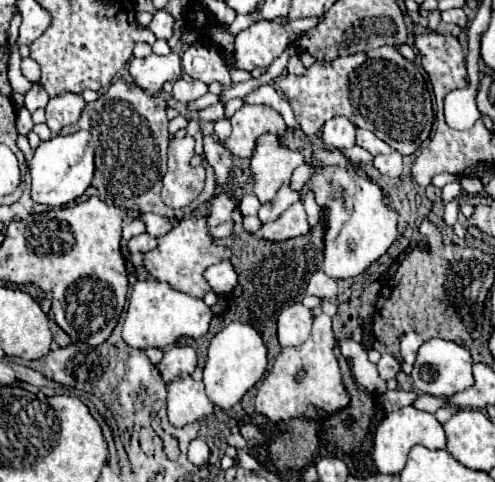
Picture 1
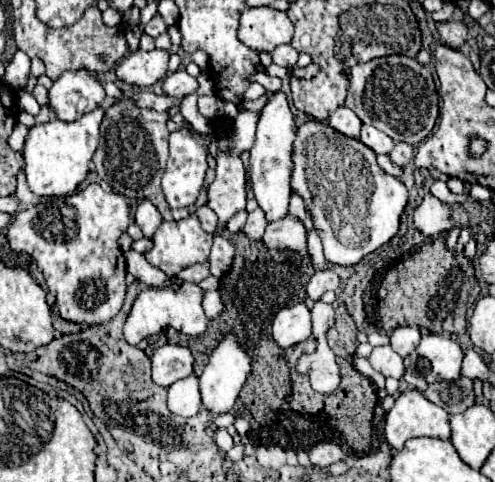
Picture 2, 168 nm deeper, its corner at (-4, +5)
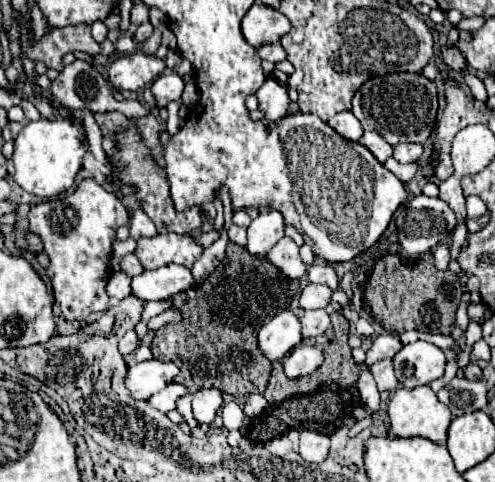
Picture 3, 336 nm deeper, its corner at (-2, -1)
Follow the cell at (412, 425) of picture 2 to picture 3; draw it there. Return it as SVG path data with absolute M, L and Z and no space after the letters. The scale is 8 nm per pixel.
M418 386L412 390L400 388L390 396L390 404L388 404L388 416L390 416L390 434L392 436L422 436L428 438L436 444L446 444L446 432L448 426L452 422L452 412L450 408L446 408L446 404L442 404L436 396L436 392L432 392L432 388L426 386Z

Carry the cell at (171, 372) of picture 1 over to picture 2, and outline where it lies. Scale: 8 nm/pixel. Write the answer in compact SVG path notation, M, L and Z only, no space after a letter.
M166 344L152 352L152 380L164 388L192 374L194 358L186 346Z

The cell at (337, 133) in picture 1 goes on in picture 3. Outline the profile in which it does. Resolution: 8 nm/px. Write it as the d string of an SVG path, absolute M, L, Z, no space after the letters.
M340 112L336 114L334 118L328 120L328 124L346 140L352 140L352 142L358 142L362 138L362 124L360 120L352 114L352 112Z

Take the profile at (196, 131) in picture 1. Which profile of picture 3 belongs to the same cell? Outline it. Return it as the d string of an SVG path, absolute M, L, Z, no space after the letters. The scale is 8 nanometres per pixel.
M74 60L72 64L64 66L64 70L58 74L56 80L52 80L52 86L50 86L50 92L52 96L62 102L66 108L70 110L76 110L76 108L88 108L92 112L108 112L108 110L120 110L124 112L126 116L146 116L150 110L140 104L138 100L124 100L124 102L118 102L112 94L112 88L110 84L104 80L104 76L98 72L98 68L90 62L84 62L84 60Z

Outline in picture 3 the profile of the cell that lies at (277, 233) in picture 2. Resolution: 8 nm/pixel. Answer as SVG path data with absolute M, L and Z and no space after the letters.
M284 236L278 244L274 244L274 248L268 252L266 258L288 278L302 278L306 274L306 266L300 260L298 246L288 236Z

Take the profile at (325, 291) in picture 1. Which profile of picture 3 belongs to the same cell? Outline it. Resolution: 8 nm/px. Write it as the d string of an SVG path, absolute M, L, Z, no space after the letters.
M308 284L300 292L300 308L302 310L316 310L316 308L326 308L330 304L332 290L324 284Z

